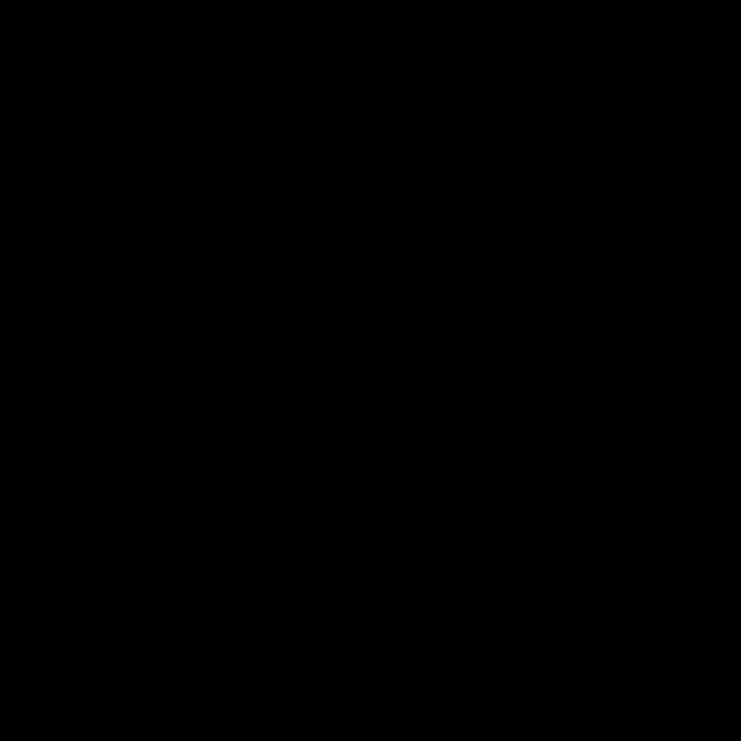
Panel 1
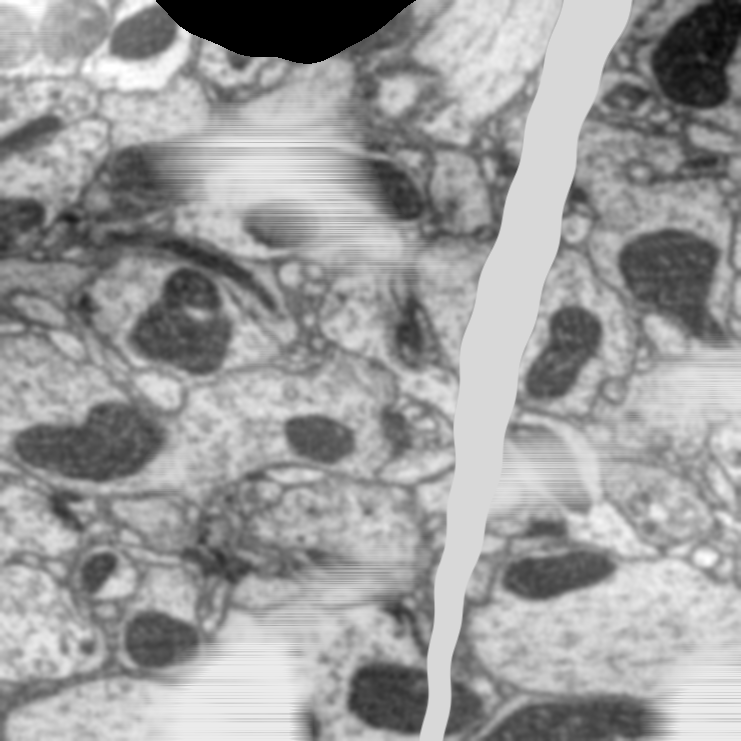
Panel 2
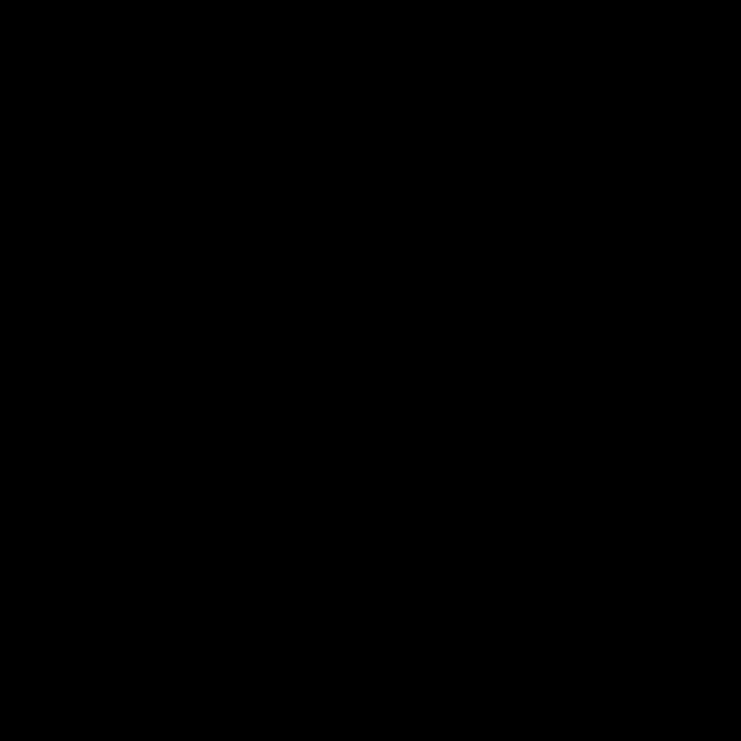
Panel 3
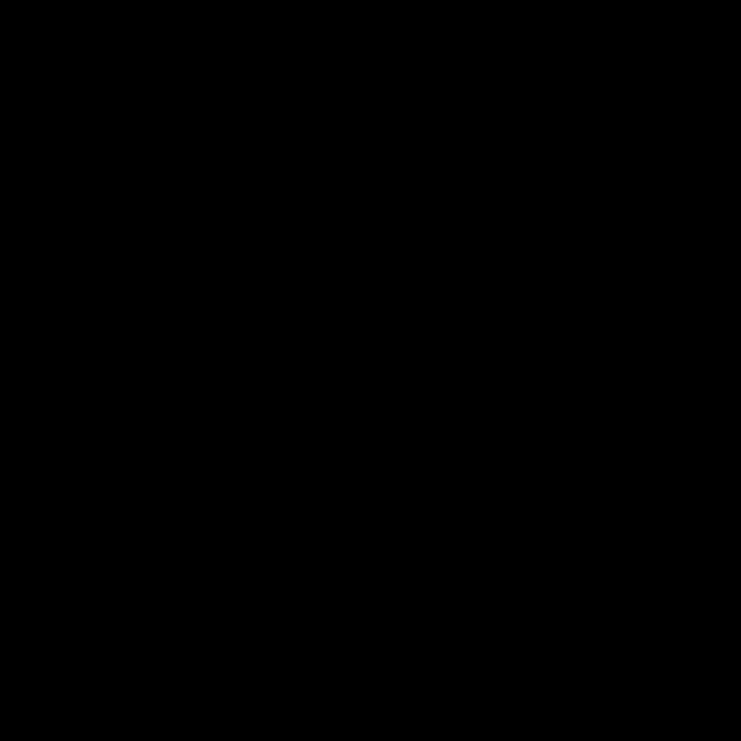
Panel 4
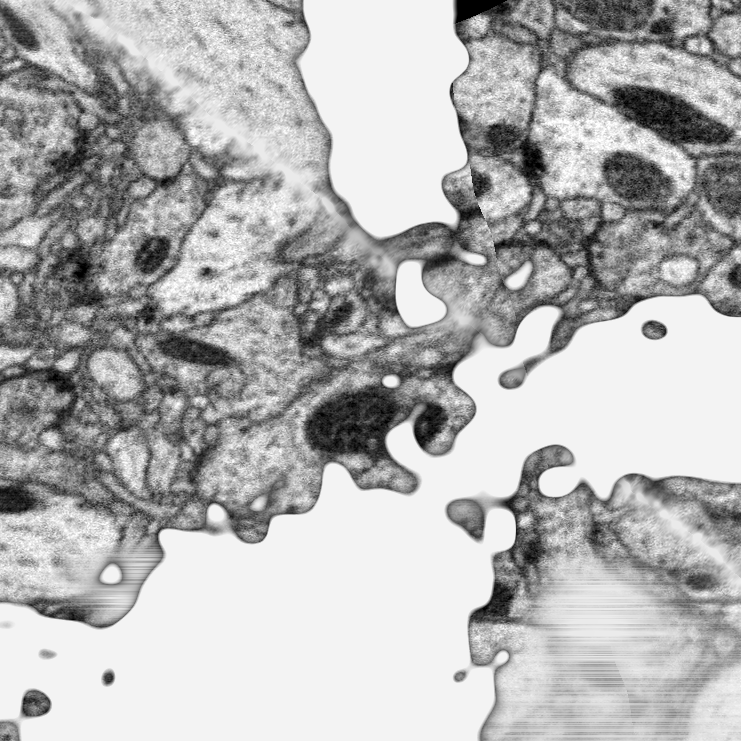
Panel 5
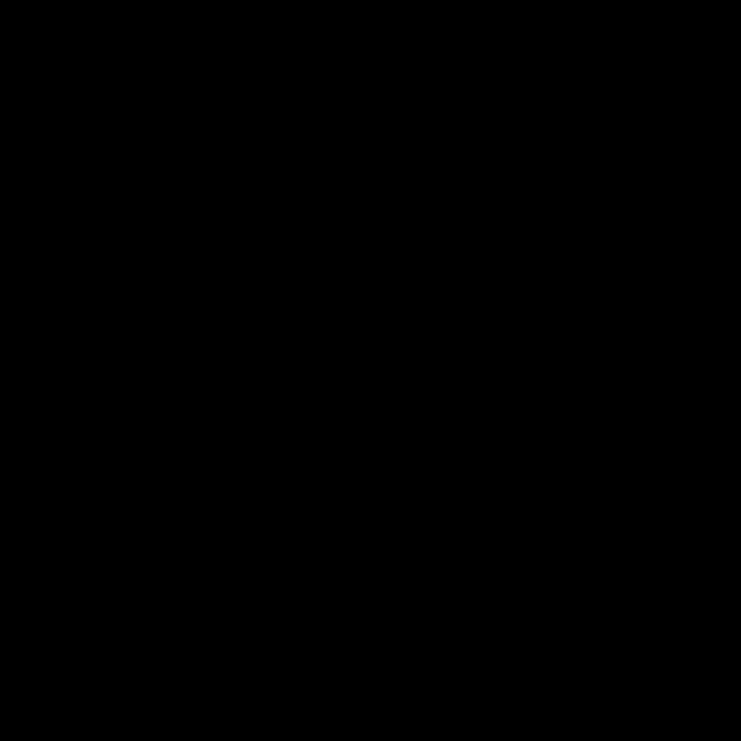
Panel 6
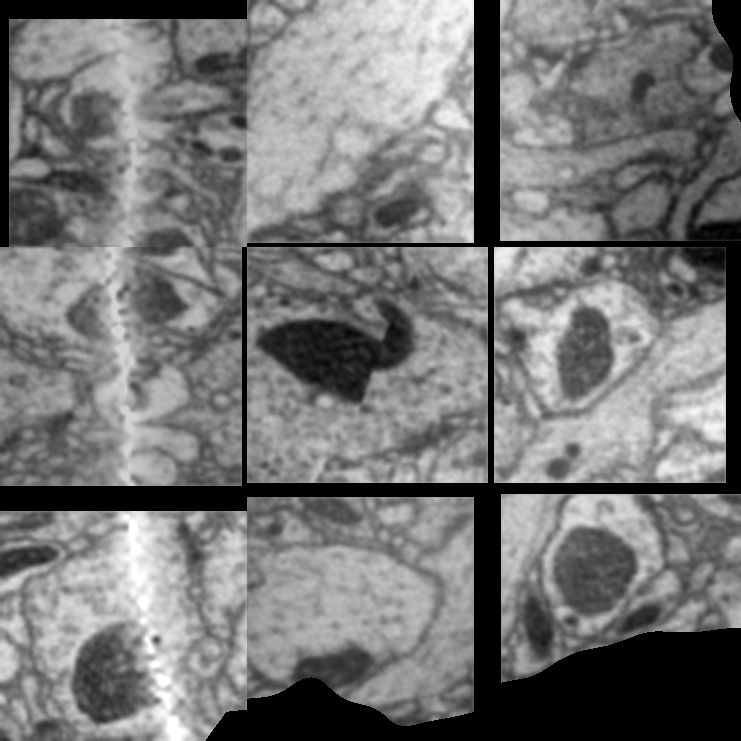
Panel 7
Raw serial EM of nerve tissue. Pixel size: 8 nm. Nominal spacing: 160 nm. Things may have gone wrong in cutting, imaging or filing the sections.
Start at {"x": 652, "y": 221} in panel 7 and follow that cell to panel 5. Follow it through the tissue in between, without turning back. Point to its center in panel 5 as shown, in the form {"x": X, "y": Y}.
{"x": 109, "y": 367}

